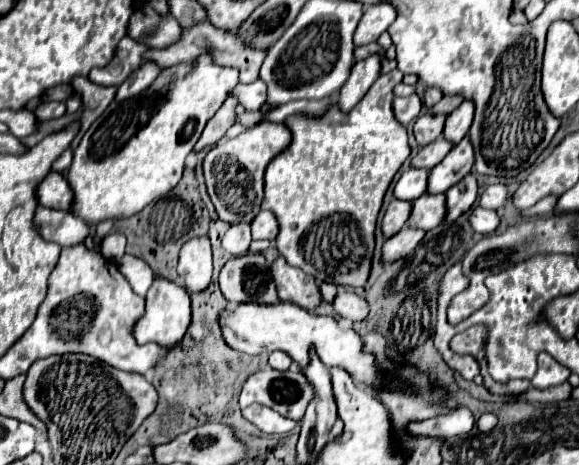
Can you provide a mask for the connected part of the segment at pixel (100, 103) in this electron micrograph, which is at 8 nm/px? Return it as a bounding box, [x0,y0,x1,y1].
[71,76,115,134]

